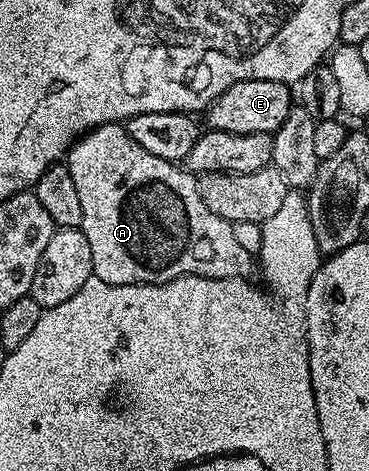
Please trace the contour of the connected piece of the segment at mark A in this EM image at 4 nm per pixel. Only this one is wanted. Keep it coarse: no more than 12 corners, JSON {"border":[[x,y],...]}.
{"border":[[124,123],[67,167],[93,275],[249,278],[255,256]]}

